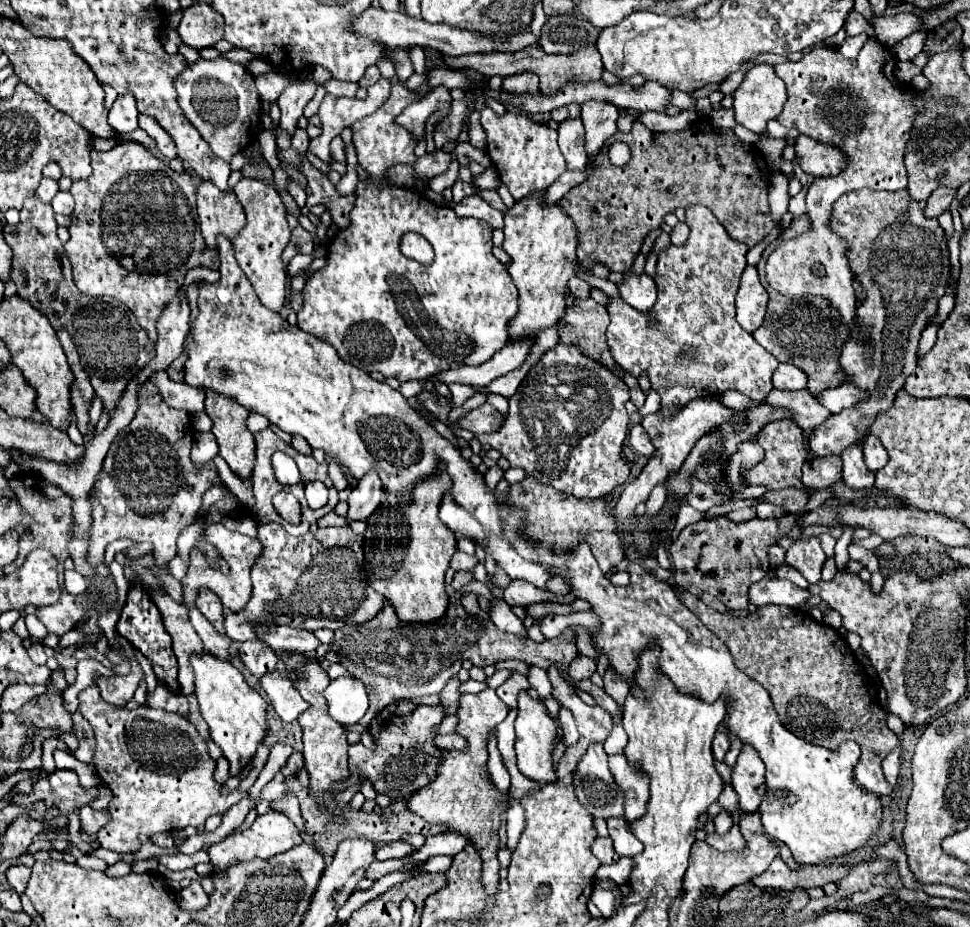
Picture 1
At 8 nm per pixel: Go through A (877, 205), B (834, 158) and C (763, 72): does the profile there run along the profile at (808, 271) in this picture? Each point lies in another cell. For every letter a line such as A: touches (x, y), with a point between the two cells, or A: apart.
A: touches (839, 233)
B: touches (828, 145)
C: touches (785, 88)

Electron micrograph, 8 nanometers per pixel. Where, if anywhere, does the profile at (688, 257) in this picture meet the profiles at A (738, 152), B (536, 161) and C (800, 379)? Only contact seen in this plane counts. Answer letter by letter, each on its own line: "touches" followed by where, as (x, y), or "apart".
A: touches (720, 223)
B: apart
C: touches (772, 376)

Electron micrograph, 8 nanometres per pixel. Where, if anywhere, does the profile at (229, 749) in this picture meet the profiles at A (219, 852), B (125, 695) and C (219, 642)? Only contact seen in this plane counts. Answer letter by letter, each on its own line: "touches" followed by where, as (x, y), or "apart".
A: apart
B: apart
C: touches (215, 656)

